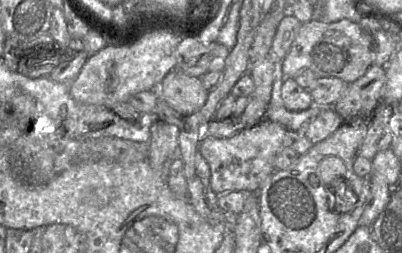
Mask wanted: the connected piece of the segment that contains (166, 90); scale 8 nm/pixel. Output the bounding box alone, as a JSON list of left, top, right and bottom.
[154,70,209,117]

